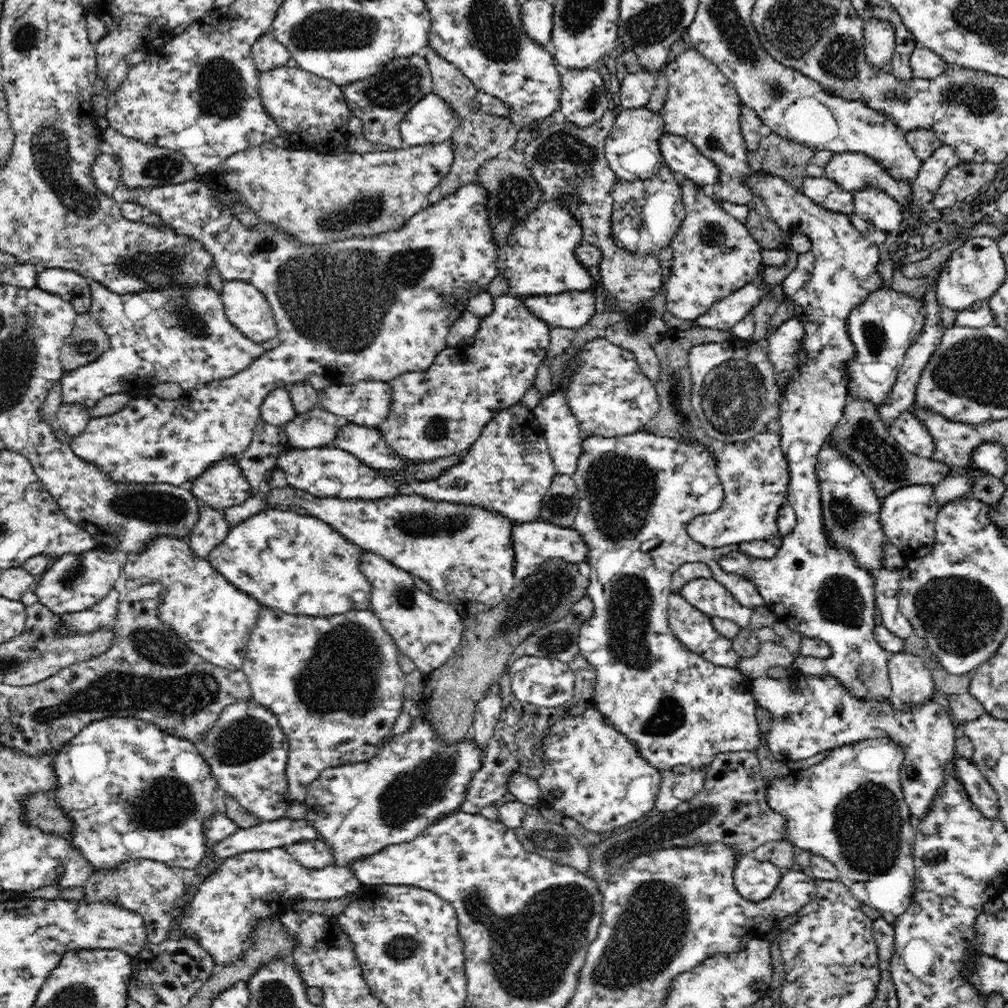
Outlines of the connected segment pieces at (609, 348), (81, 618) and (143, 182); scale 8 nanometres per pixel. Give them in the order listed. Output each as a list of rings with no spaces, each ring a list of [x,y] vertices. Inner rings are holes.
[[[598,337],[588,341],[579,350],[579,366],[571,373],[567,390],[564,391],[566,403],[570,407],[573,416],[579,423],[581,436],[586,439],[590,436],[602,436],[604,438],[618,438],[636,434],[643,431],[646,424],[651,423],[652,418],[658,412],[658,392],[654,389],[646,374],[641,372],[638,361],[632,351],[612,344],[605,337]]]
[[[110,590],[100,602],[92,608],[75,613],[65,613],[62,616],[62,628],[72,633],[94,633],[98,628],[113,625],[118,608],[118,591]]]
[[[110,126],[102,132],[102,140],[107,145],[106,148],[116,154],[121,167],[121,182],[127,185],[127,188],[154,188],[157,185],[182,184],[198,176],[194,165],[180,152],[171,148],[151,145],[124,136]]]

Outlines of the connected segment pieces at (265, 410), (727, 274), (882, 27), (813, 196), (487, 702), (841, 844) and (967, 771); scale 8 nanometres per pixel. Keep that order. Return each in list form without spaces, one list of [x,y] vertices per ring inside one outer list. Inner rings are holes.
[[[284,388],[274,389],[262,403],[260,414],[266,425],[285,427],[296,416],[288,390]]]
[[[681,173],[677,174],[676,177],[683,194],[685,219],[681,222],[676,236],[669,244],[673,250],[673,261],[671,262],[670,276],[665,282],[665,307],[676,318],[694,321],[713,304],[756,278],[760,264],[762,264],[763,248],[754,240],[745,223],[732,217],[720,205],[716,204],[712,198],[705,194],[700,184]]]
[[[874,18],[864,21],[864,54],[875,68],[886,68],[894,54],[894,25]]]
[[[806,176],[800,191],[817,205],[832,212],[844,213],[848,216],[853,213],[853,193],[844,190],[826,176],[818,178]]]
[[[493,681],[482,701],[475,703],[475,714],[471,726],[471,737],[479,744],[479,748],[486,750],[488,740],[492,738],[493,732],[498,724],[502,712],[501,694],[499,694],[500,682]]]
[[[868,739],[835,748],[818,764],[791,771],[784,778],[772,779],[767,788],[767,803],[786,819],[784,840],[811,855],[829,860],[837,869],[839,881],[850,889],[855,899],[878,910],[882,919],[892,925],[911,904],[916,878],[911,856],[915,840],[914,818],[901,785],[902,762],[904,749],[894,739]]]
[[[954,756],[953,760],[955,763],[955,776],[962,780],[964,790],[970,800],[984,816],[999,820],[998,795],[986,780],[986,777],[971,759]]]

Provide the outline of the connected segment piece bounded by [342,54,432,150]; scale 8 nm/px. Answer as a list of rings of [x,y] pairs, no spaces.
[[[418,55],[392,59],[376,76],[360,79],[342,86],[351,116],[362,121],[362,133],[374,144],[384,144],[391,149],[406,147],[400,134],[399,124],[404,115],[427,94],[432,93],[432,75],[426,59]]]

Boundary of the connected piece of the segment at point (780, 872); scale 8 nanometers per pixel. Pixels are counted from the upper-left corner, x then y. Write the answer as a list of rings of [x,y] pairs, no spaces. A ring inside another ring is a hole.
[[[749,854],[736,863],[735,887],[744,899],[762,901],[769,898],[783,880],[786,871],[770,862],[759,862]]]

